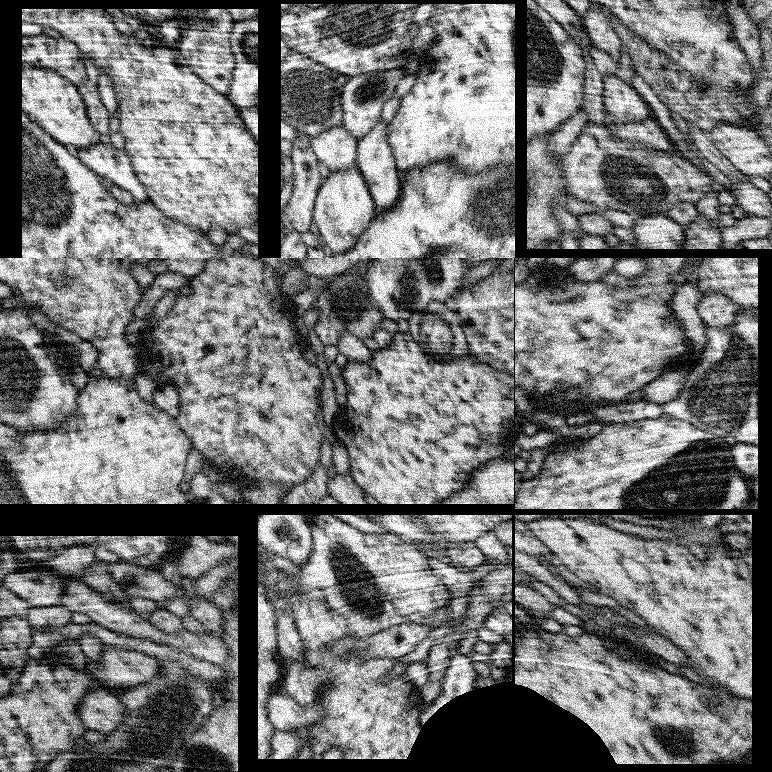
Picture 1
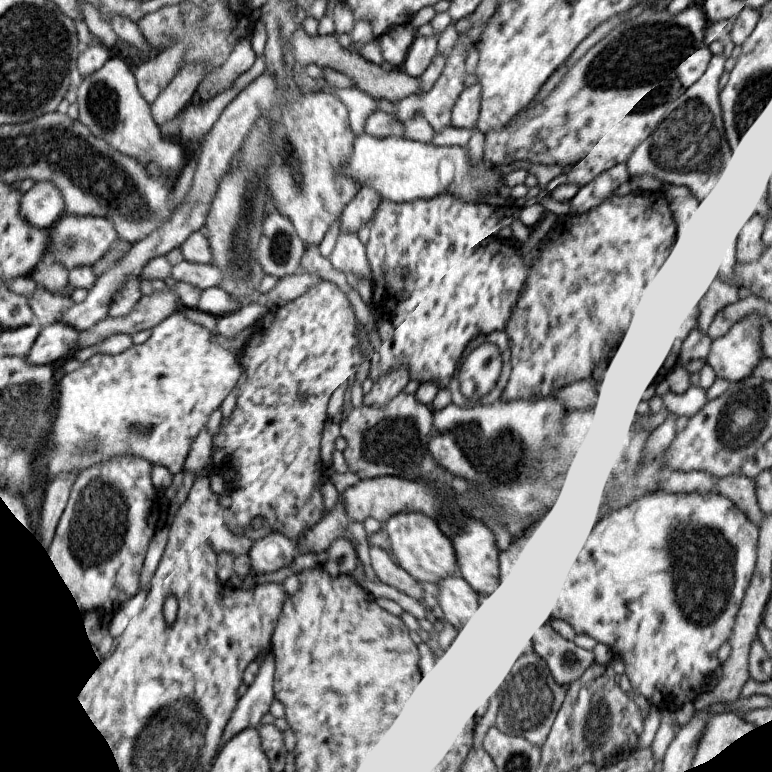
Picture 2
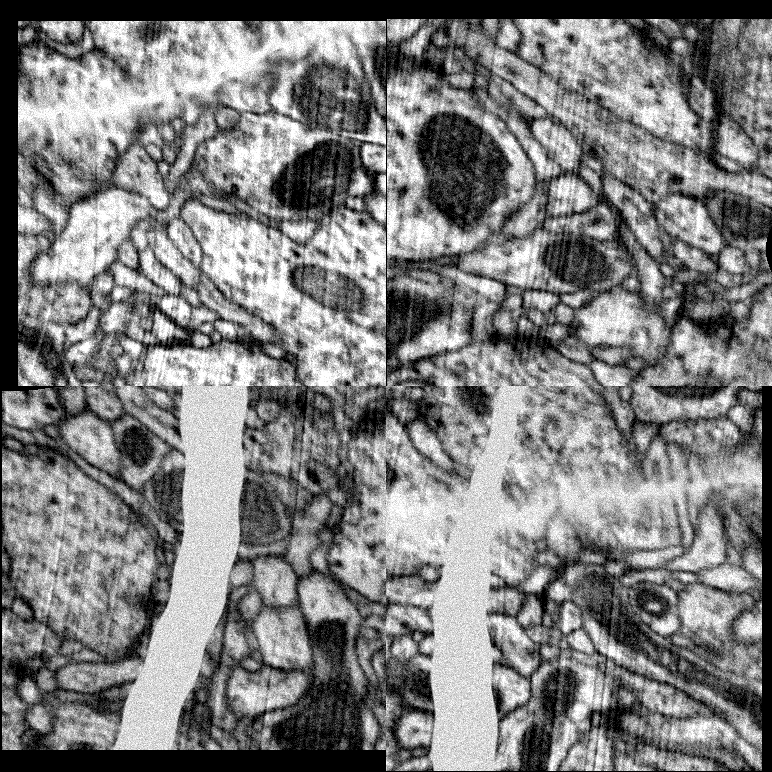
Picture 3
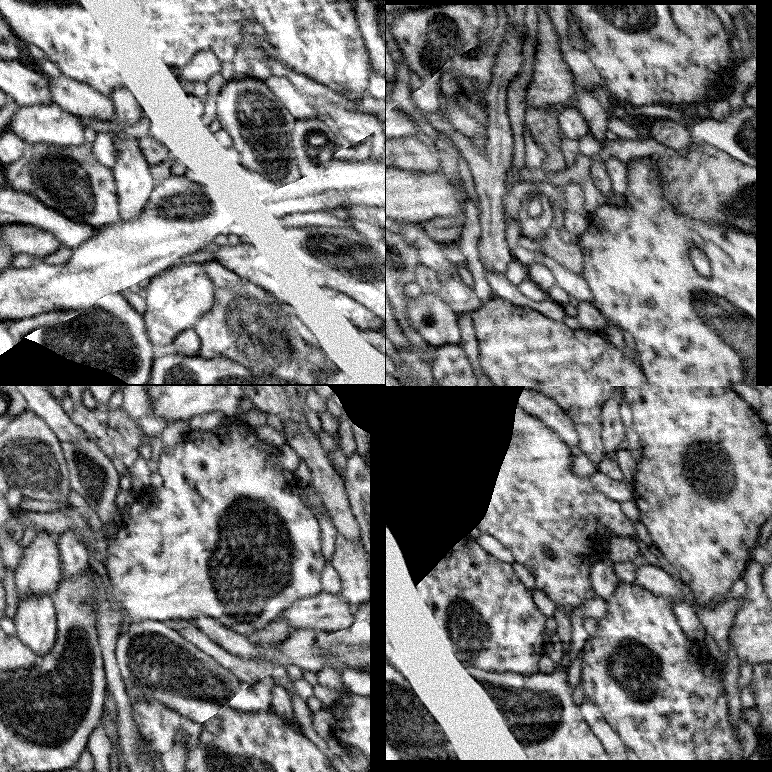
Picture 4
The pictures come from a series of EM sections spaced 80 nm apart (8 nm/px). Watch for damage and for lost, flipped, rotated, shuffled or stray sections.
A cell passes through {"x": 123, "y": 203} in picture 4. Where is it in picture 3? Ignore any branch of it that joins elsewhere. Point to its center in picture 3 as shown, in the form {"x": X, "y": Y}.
{"x": 515, "y": 645}

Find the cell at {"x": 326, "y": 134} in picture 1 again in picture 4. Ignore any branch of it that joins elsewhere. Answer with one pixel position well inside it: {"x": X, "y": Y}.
{"x": 39, "y": 572}

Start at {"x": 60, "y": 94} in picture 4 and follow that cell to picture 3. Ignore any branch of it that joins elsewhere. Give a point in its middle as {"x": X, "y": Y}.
{"x": 414, "y": 590}

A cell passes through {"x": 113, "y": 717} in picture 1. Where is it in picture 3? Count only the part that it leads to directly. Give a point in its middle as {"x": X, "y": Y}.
{"x": 417, "y": 730}

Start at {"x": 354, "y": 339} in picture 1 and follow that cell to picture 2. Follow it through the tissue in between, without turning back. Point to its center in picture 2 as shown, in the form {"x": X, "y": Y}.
{"x": 390, "y": 384}

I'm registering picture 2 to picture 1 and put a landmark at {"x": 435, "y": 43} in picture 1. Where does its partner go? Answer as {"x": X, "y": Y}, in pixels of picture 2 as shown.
{"x": 625, "y": 653}

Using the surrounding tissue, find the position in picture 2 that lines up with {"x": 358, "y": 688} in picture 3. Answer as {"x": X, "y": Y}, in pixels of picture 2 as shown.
{"x": 443, "y": 464}

